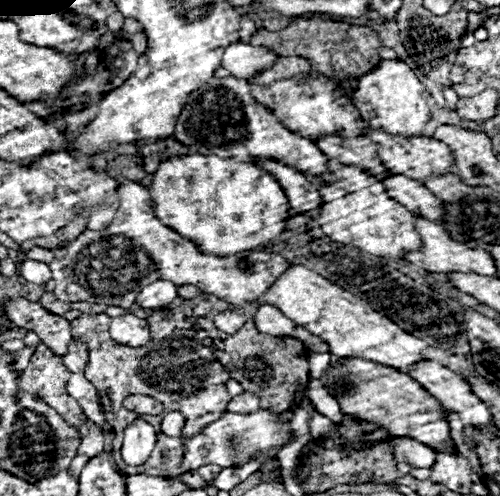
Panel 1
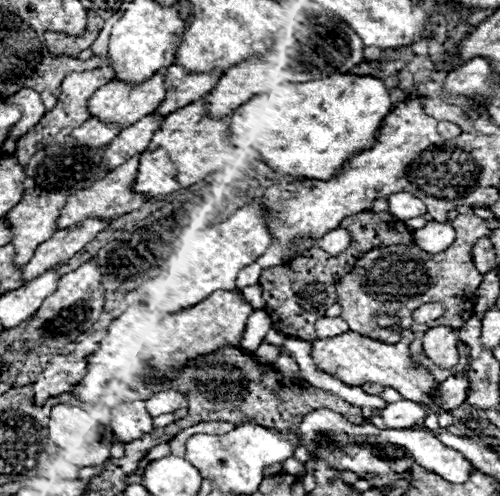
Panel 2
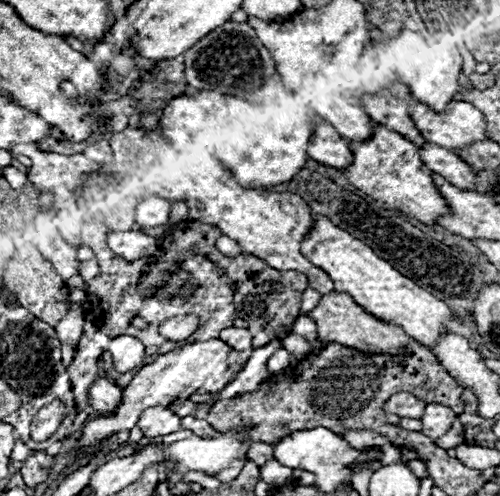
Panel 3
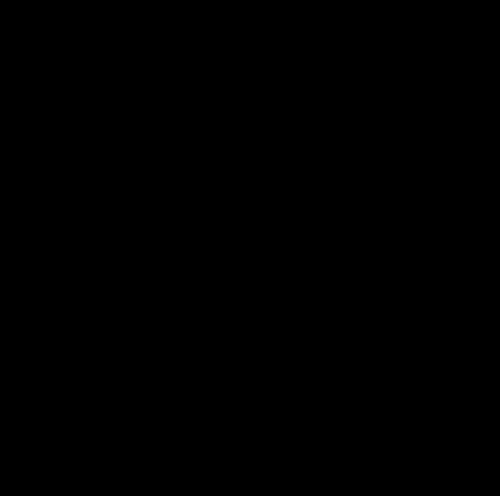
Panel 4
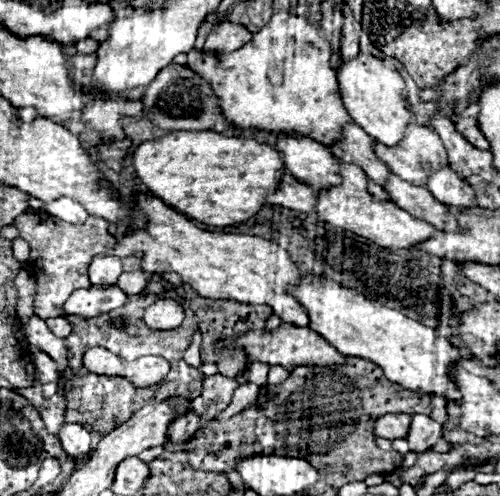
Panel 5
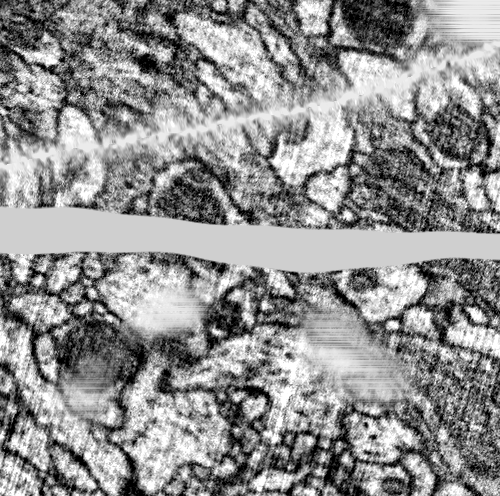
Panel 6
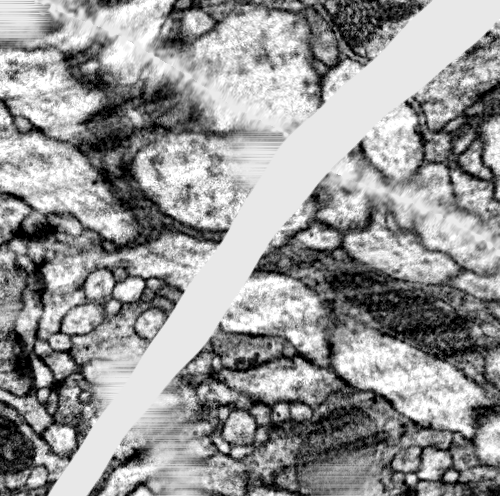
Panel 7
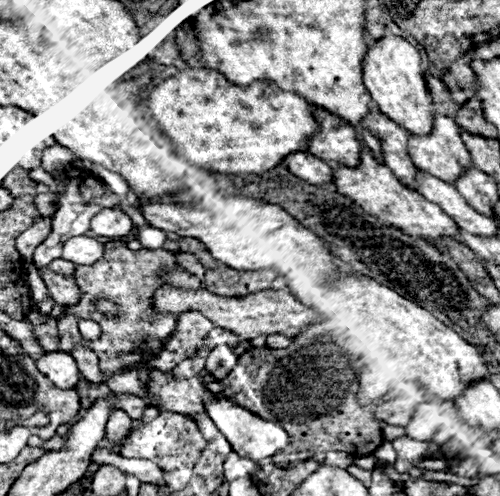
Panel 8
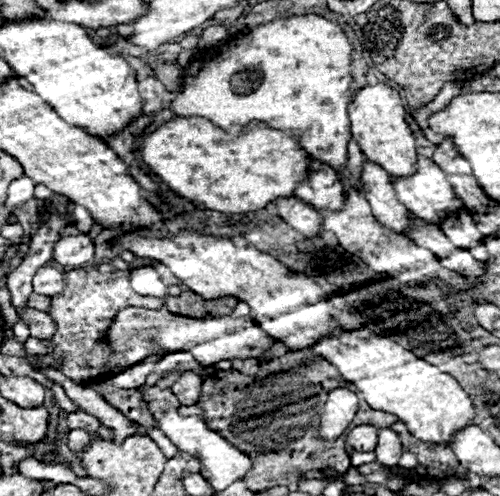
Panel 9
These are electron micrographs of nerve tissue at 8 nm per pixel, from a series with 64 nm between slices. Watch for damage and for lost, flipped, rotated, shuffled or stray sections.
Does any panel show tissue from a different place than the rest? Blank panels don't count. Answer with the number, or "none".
6

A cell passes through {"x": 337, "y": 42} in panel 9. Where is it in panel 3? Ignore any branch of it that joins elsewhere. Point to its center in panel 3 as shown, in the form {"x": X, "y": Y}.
{"x": 327, "y": 54}

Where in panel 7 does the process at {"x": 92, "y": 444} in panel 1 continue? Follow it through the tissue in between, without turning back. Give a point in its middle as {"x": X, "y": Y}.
{"x": 43, "y": 378}

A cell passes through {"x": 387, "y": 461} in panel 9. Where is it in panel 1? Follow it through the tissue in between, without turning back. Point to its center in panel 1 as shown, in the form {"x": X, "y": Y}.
{"x": 453, "y": 470}

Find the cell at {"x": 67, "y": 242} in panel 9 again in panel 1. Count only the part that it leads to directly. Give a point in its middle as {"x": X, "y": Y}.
{"x": 161, "y": 294}

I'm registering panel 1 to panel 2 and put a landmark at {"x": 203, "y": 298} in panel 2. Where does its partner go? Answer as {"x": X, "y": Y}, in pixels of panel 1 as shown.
{"x": 368, "y": 359}

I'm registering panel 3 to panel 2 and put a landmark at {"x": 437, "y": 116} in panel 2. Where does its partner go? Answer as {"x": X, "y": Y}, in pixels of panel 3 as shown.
{"x": 107, "y": 133}

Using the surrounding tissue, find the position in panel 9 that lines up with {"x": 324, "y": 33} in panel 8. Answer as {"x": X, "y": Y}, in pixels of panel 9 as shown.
{"x": 306, "y": 74}

